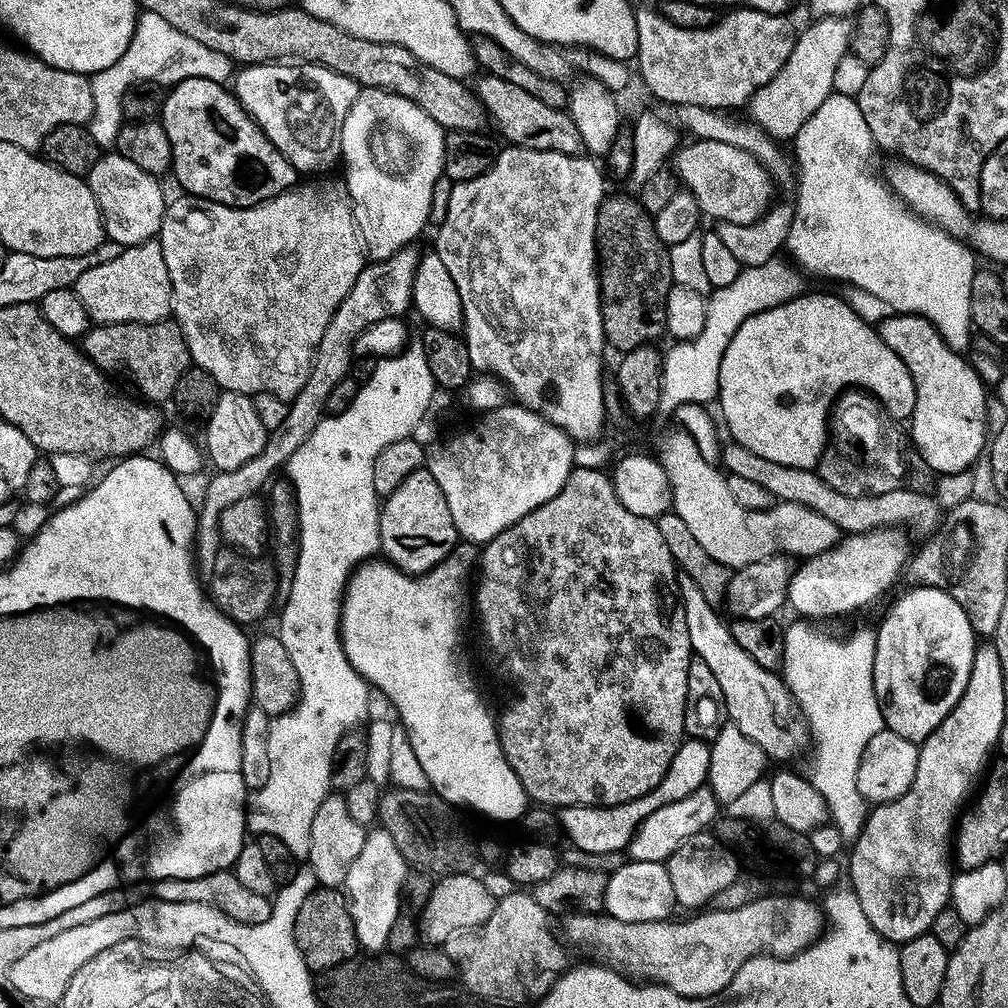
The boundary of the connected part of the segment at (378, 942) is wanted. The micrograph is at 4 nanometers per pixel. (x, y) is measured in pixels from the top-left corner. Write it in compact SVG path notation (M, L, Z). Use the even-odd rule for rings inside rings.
M376 826L365 835L362 851L350 865L350 874L346 874L342 885L346 893L348 909L352 915L356 930L356 942L365 953L380 954L388 947L390 926L400 913L400 892L404 889L404 877L408 875L410 865L394 846L394 838L382 826Z

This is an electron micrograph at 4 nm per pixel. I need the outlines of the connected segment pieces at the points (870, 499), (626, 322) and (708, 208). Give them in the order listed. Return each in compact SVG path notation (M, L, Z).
M735 442L723 445L722 460L723 456L725 464L723 467L729 473L747 478L748 481L762 486L772 496L773 501L806 506L822 514L822 518L834 522L834 526L844 534L874 532L877 528L889 530L913 528L916 532L932 534L942 523L942 508L940 512L935 498L927 496L924 492L915 492L914 489L908 488L909 486L895 488L886 494L851 496L842 494L841 491L834 490L833 486L827 485L816 470L798 466L782 466L782 462L770 462L767 458L762 458L759 454L746 450L746 446Z
M605 195L600 203L598 226L598 271L600 274L600 309L604 323L604 339L609 349L617 348L617 353L633 352L635 348L652 346L656 339L666 332L666 294L672 289L669 245L659 240L655 232L653 217L640 205L639 199L632 196Z
M693 139L692 144L677 147L674 152L674 175L685 189L688 189L705 217L713 216L713 221L725 220L731 224L753 224L768 211L773 203L772 176L769 169L761 164L756 157L751 156L746 150L738 146L730 146L726 142L714 142L713 140Z

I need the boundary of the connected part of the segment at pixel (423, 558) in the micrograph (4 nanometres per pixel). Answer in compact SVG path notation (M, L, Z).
M427 467L414 470L414 474L410 474L405 478L402 482L402 486L398 486L398 490L394 490L390 495L383 497L380 506L380 552L383 553L391 563L395 564L400 571L409 574L431 572L433 568L438 567L442 561L448 559L449 556L457 551L456 544L458 545L458 537L456 527L454 526L454 518L450 518L450 506L446 506L446 497L442 494L442 489L438 486L438 482L434 482L434 474L430 474Z

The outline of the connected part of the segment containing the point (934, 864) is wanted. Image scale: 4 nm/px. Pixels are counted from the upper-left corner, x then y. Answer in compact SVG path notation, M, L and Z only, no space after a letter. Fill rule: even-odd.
M984 642L977 647L974 654L970 682L966 682L962 698L958 698L954 710L950 710L943 722L919 745L918 770L910 790L896 800L891 800L889 804L875 805L869 811L863 830L851 845L852 857L848 864L846 860L847 875L848 872L852 875L850 887L856 893L870 926L874 926L874 930L883 940L902 946L907 940L923 936L931 929L934 918L938 918L941 910L949 907L954 875L954 864L950 859L954 821L961 815L968 791L977 787L997 747L1002 722L1006 718L1004 708L1006 701L1002 698L1002 665L998 662L998 650L994 650L991 642Z

